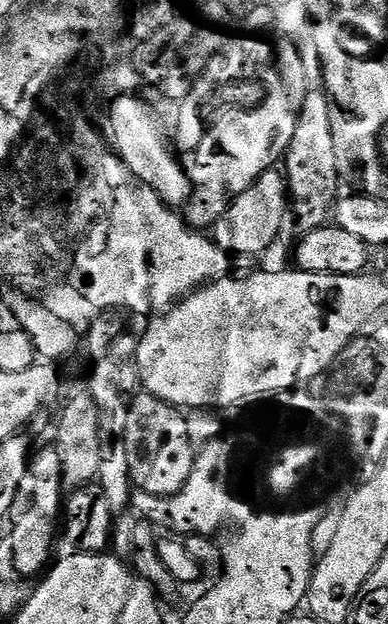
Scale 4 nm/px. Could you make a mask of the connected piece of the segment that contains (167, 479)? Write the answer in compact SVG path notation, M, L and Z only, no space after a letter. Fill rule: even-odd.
M144 392L134 397L127 422L127 452L133 484L149 494L178 494L193 472L195 439L189 429L189 418L178 407Z

